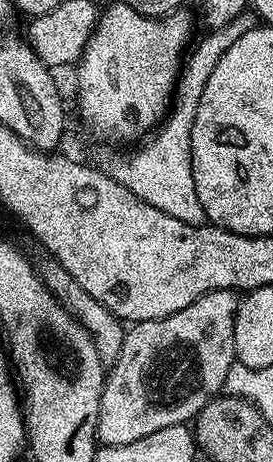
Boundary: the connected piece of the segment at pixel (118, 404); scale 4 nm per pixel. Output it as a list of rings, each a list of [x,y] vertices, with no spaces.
[[[214,289],[211,293],[200,295],[196,303],[184,307],[167,317],[152,319],[151,321],[139,321],[131,324],[125,330],[123,345],[120,347],[119,357],[115,363],[108,369],[106,381],[102,385],[102,398],[100,399],[100,415],[98,416],[98,440],[103,446],[126,445],[135,443],[138,439],[152,434],[154,431],[161,431],[166,427],[173,425],[182,427],[184,423],[193,422],[198,416],[198,412],[209,403],[213,397],[219,396],[223,392],[224,386],[230,379],[230,368],[236,363],[234,356],[234,316],[238,310],[239,294],[232,289]]]

